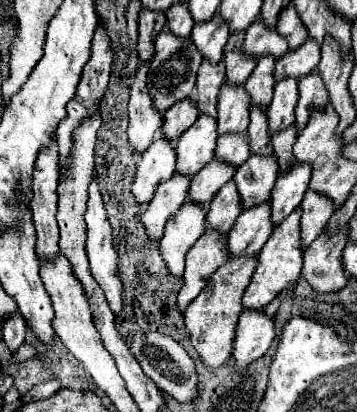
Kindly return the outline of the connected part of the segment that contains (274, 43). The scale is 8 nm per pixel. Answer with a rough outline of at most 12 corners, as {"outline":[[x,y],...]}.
{"outline":[[263,18],[247,28],[243,48],[255,58],[281,54],[289,44]]}

